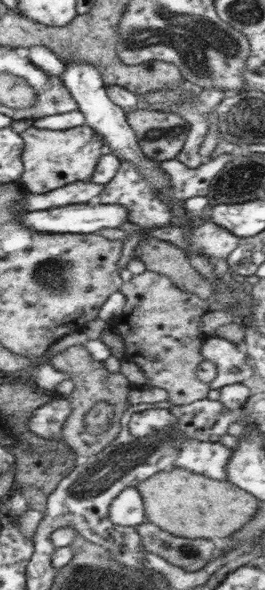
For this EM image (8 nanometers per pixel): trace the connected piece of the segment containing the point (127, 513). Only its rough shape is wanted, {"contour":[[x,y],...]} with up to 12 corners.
{"contour":[[135,487],[123,488],[110,501],[107,517],[123,529],[146,522]]}

